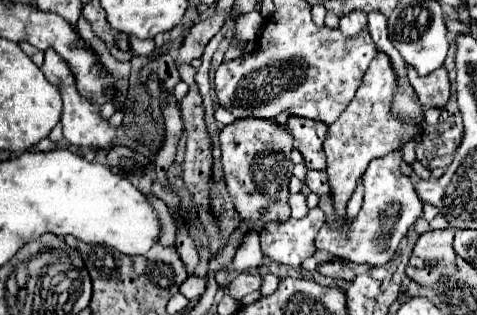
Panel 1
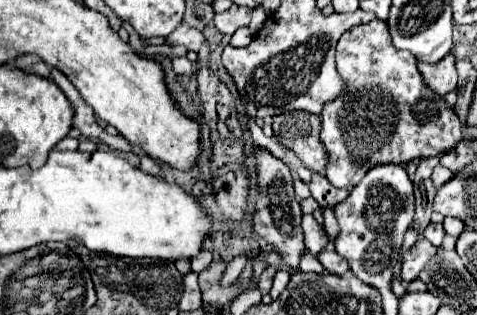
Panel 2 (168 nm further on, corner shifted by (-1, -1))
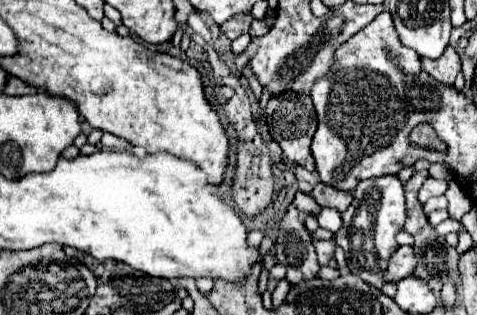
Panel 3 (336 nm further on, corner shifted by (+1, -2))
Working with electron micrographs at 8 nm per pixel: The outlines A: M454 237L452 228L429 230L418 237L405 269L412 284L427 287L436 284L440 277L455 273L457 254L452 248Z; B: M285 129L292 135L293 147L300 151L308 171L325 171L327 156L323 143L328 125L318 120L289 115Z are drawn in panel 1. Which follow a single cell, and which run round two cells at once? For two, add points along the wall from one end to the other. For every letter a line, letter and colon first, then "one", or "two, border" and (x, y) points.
A: one
B: one

